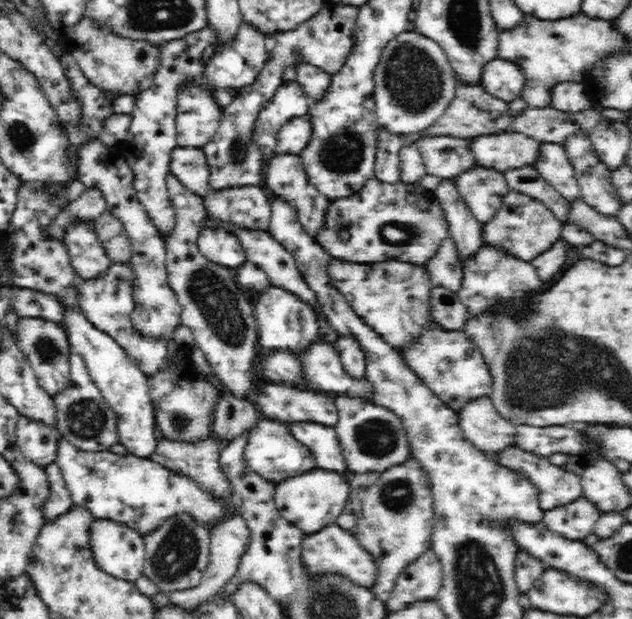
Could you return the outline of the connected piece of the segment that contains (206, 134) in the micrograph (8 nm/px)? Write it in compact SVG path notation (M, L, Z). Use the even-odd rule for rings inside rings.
M187 82L178 89L176 142L179 147L199 148L217 135L222 106L200 82Z

